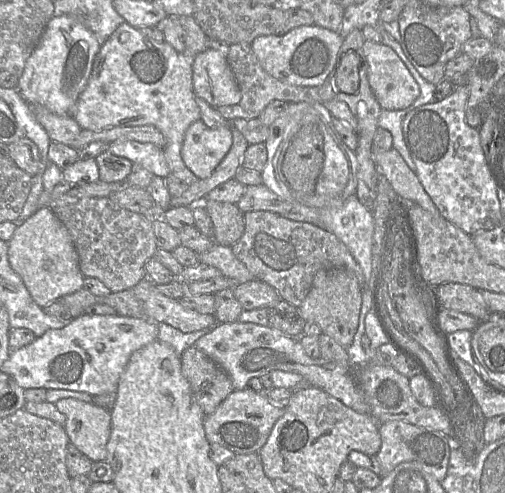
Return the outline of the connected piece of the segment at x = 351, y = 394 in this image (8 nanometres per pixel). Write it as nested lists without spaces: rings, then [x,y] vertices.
[[[254,323],[217,324],[214,330],[199,338],[194,345],[219,365],[230,377],[235,391],[247,388],[251,378],[275,370],[301,375],[310,386],[317,387],[353,410],[370,415],[369,405],[363,399],[356,383],[355,366],[350,362],[335,362],[309,357],[299,338],[290,337],[270,326]]]

